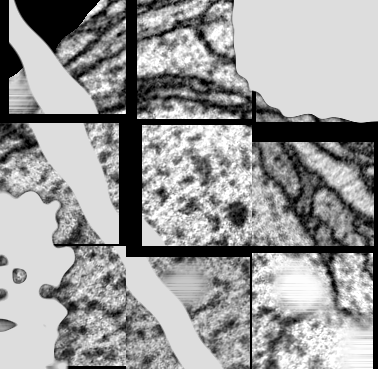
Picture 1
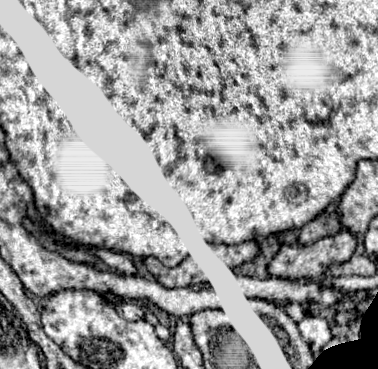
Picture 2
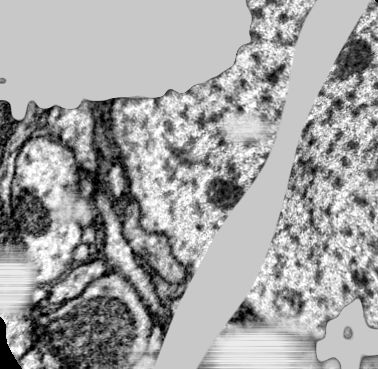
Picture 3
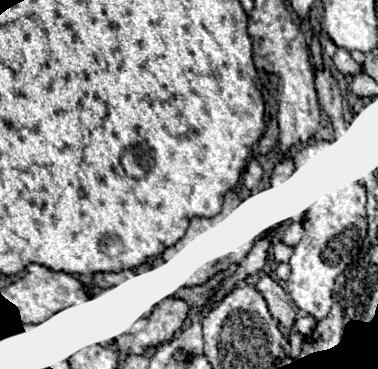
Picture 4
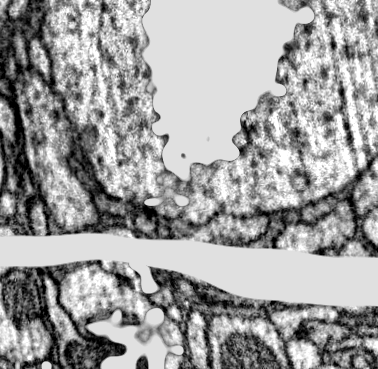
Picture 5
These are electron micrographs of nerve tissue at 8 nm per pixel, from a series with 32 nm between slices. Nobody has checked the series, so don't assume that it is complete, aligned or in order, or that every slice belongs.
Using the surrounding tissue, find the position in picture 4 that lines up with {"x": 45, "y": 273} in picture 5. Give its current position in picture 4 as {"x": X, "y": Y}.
{"x": 338, "y": 123}

